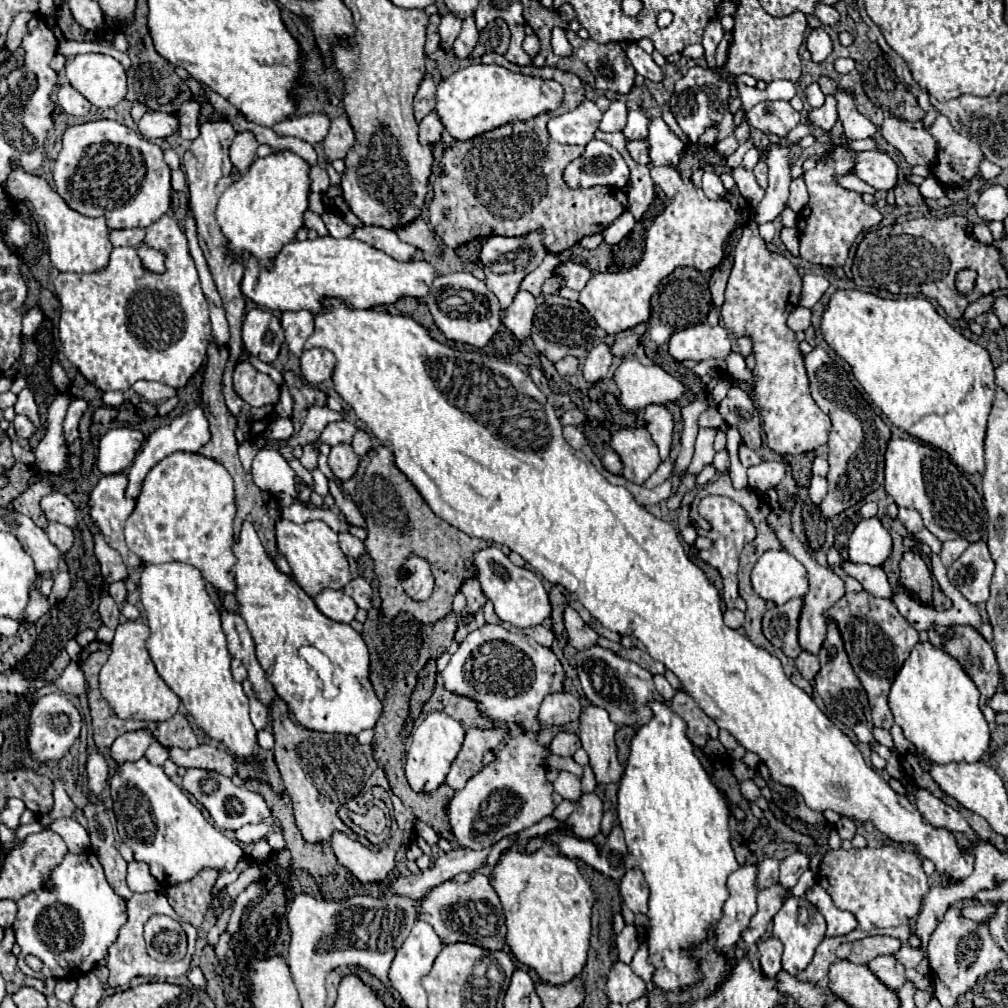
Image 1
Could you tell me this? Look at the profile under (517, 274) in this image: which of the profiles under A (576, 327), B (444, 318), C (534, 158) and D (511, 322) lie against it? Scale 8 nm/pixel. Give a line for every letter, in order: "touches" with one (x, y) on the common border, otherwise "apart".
A: apart
B: touches (494, 295)
C: touches (522, 236)
D: touches (512, 300)

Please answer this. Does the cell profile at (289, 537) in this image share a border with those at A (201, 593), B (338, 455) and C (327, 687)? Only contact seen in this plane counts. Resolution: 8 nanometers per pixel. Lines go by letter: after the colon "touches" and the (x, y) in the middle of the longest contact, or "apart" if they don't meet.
A: apart
B: apart
C: touches (301, 588)

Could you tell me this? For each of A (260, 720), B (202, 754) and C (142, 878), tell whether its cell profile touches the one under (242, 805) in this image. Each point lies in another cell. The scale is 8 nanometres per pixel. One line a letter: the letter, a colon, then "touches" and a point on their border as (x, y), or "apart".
A: apart
B: touches (210, 769)
C: apart

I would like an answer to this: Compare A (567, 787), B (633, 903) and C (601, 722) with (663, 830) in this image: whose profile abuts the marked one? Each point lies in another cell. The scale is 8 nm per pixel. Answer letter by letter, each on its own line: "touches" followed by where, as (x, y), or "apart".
A: apart
B: touches (647, 888)
C: touches (621, 774)

